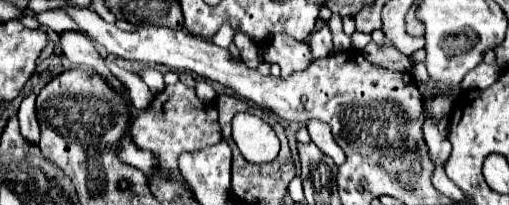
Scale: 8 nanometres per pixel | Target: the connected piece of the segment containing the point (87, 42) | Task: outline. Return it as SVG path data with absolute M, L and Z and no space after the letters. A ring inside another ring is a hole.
M63 31L59 33L59 43L61 43L61 49L63 49L63 55L75 63L75 65L89 65L89 67L95 67L103 77L109 77L109 81L113 81L113 85L117 85L117 89L121 89L121 93L125 93L123 85L111 75L111 71L107 69L105 65L105 59L97 53L93 41L83 35L83 33L75 33L75 31Z

